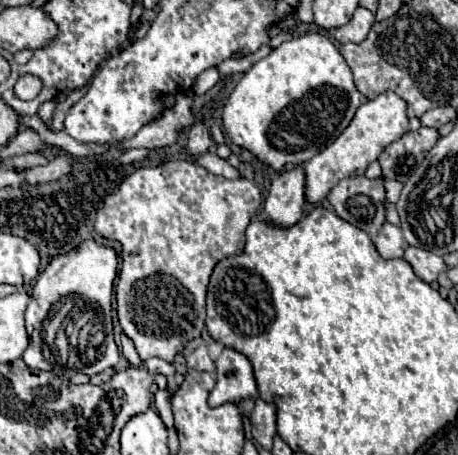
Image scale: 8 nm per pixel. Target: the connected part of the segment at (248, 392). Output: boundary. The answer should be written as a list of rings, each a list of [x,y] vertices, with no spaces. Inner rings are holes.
[[[223,348],[223,354],[217,358],[217,384],[213,388],[213,392],[209,394],[209,406],[221,406],[225,402],[239,402],[241,398],[257,398],[257,382],[253,376],[253,366],[249,362],[247,356],[243,356],[241,352],[233,350],[233,348]]]

